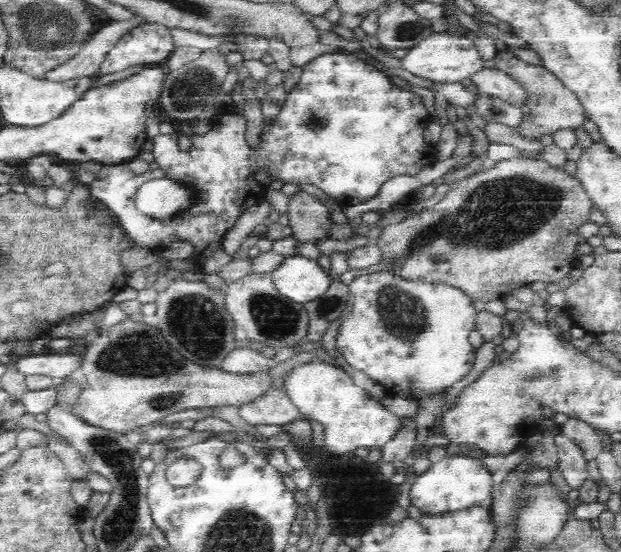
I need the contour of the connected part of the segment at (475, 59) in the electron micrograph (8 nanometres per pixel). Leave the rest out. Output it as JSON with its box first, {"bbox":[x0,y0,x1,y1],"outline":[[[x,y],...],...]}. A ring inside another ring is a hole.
{"bbox":[401,30,482,83],"outline":[[[450,30],[434,33],[428,39],[418,43],[401,60],[401,67],[416,77],[430,79],[434,83],[456,83],[466,77],[472,77],[473,73],[482,68],[482,62],[472,40],[466,35],[462,36]]]}

